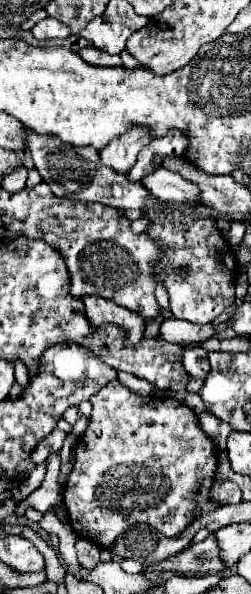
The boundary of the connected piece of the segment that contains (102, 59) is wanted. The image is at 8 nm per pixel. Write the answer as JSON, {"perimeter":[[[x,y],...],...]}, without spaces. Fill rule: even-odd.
{"perimeter":[[[94,46],[82,48],[82,50],[78,50],[78,54],[80,54],[88,64],[94,64],[94,66],[122,66],[120,56],[106,54],[106,52],[102,52],[102,50],[96,50]]]}

